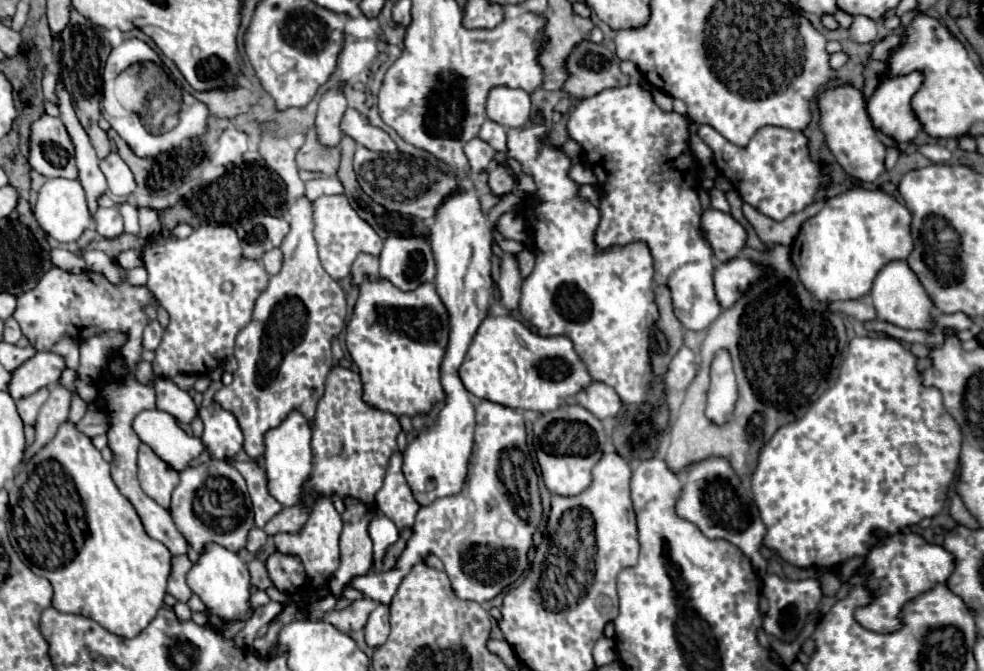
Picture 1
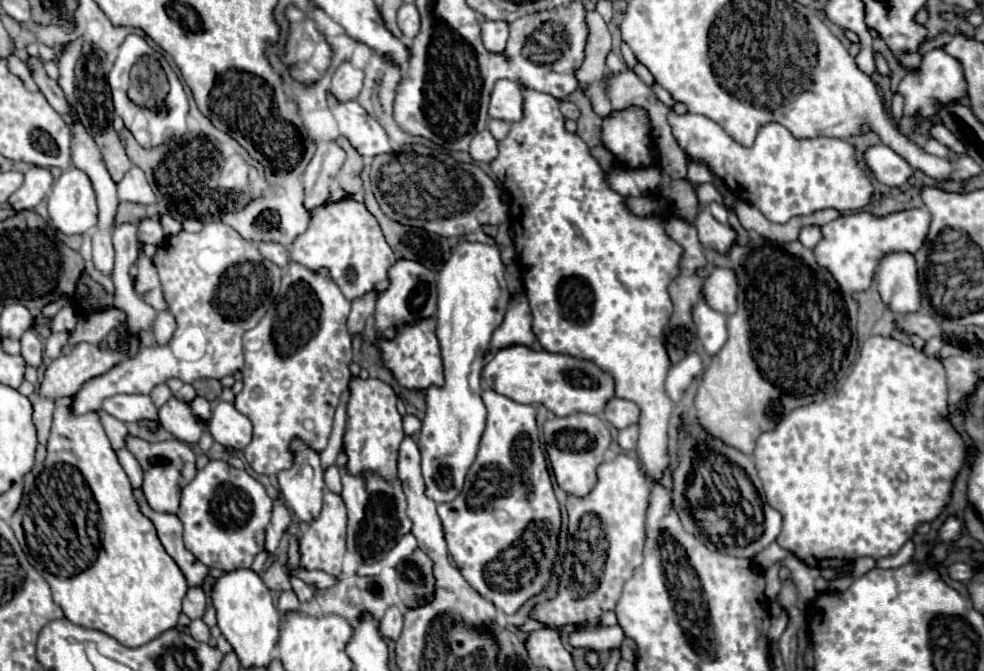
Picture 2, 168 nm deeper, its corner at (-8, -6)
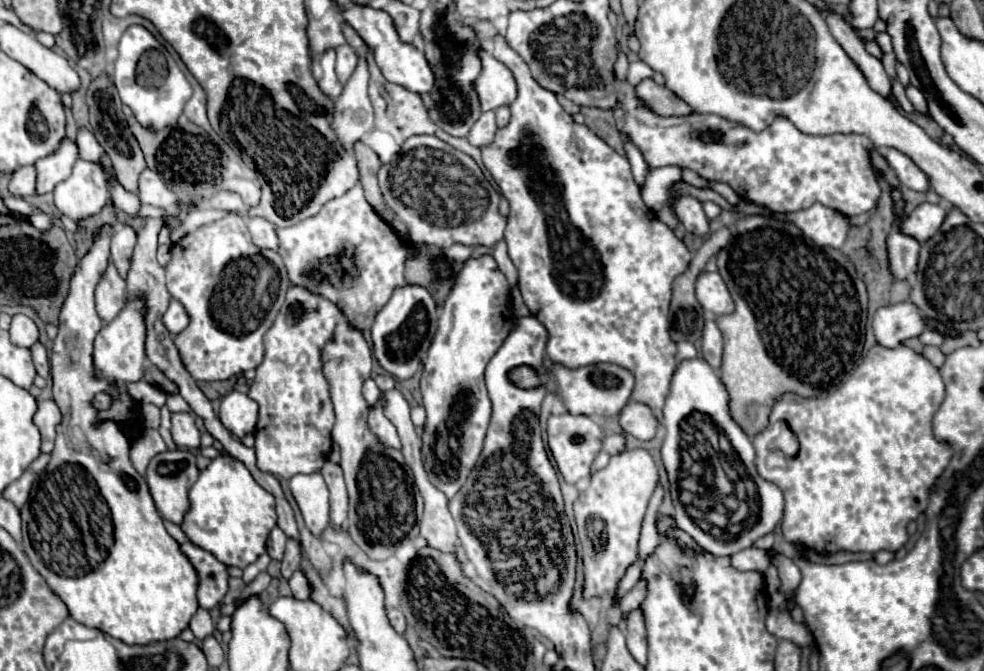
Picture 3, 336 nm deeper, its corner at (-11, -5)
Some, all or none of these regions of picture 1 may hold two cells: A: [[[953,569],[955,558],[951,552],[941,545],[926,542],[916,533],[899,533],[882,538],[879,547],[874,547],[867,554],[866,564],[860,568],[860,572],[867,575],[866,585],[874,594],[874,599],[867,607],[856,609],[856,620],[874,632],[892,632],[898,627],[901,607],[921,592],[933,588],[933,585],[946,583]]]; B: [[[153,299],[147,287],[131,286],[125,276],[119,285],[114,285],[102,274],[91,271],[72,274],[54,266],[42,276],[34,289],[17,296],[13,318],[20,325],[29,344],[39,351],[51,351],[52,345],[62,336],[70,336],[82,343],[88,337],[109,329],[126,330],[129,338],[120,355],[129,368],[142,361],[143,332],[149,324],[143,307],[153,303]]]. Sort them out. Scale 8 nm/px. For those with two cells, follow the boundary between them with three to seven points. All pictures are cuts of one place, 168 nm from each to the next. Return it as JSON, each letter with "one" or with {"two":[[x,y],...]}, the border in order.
{"A":"one","B":"one"}

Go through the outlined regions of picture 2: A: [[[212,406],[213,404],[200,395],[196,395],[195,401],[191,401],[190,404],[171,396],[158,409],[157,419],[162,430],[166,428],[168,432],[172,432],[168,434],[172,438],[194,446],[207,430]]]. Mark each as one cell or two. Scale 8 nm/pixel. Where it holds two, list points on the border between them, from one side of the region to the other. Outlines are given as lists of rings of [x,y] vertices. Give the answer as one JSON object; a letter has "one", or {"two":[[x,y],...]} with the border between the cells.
{"A":"one"}

